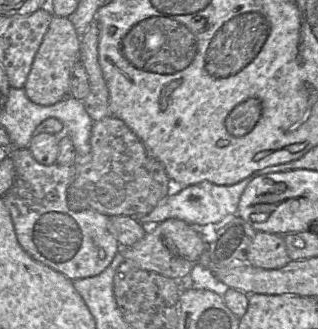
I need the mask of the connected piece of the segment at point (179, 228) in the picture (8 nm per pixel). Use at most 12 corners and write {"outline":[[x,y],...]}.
{"outline":[[177,218],[153,224],[125,260],[181,280],[207,245]]}

